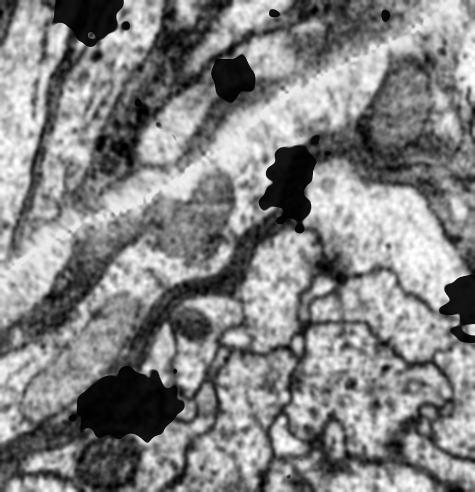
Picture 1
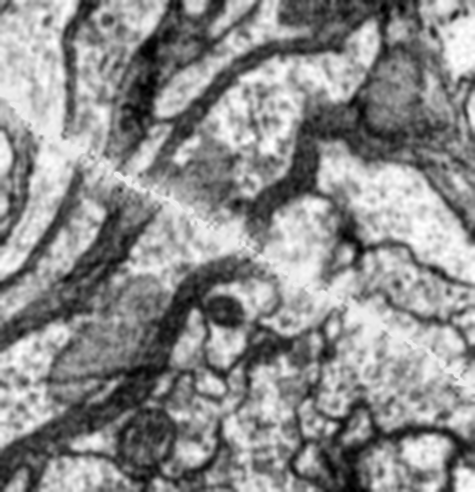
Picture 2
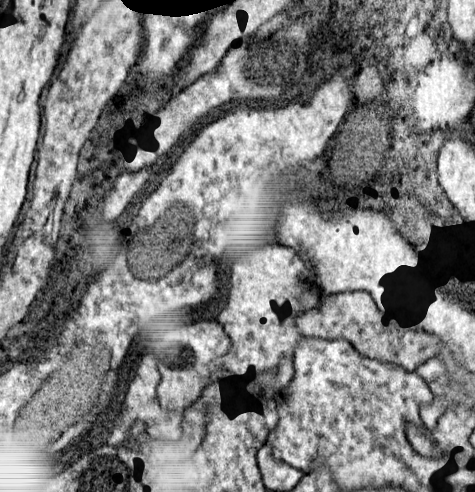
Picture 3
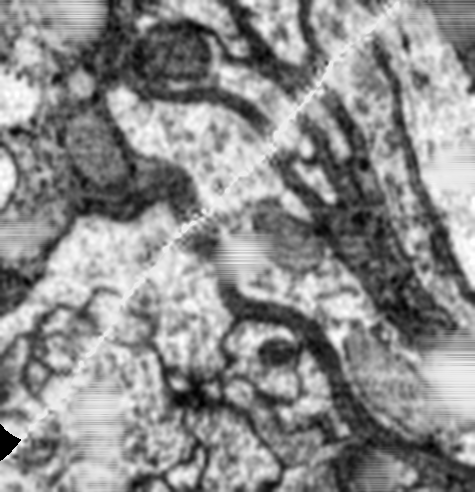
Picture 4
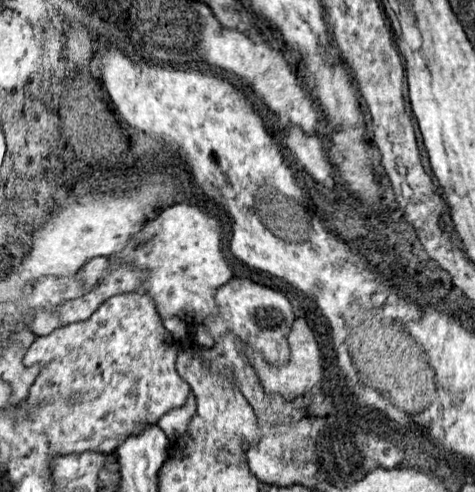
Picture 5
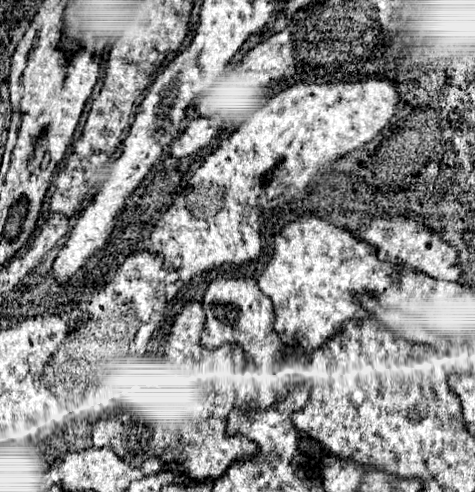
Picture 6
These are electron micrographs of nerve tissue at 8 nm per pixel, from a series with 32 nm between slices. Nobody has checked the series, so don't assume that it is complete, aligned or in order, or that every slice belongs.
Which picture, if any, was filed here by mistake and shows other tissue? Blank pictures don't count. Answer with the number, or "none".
none

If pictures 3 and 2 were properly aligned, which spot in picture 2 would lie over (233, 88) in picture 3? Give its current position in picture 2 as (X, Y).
(268, 34)

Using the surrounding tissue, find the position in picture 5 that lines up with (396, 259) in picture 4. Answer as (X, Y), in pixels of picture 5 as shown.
(400, 229)

